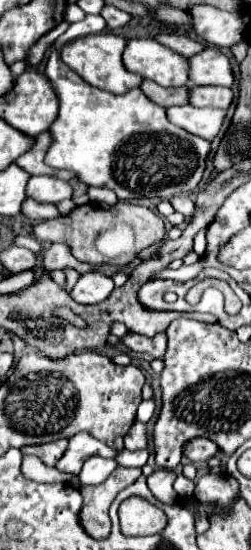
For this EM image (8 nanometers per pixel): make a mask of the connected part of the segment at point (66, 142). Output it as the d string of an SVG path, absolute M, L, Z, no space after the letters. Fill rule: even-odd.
M85 16L81 22L71 24L51 46L51 56L45 74L59 94L59 116L51 124L53 144L45 162L53 168L73 170L87 186L107 186L119 200L159 198L169 200L181 194L193 194L207 166L211 142L177 128L167 118L167 110L151 102L141 88L127 94L111 94L87 84L77 72L61 64L59 50L67 40L103 32L103 16ZM165 134L177 138L163 138Z

